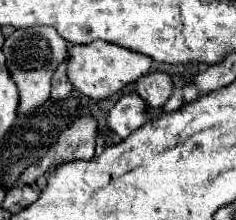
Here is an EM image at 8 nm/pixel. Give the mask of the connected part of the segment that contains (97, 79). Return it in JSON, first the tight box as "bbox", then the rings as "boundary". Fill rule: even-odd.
{"bbox":[67,40,153,100],"boundary":[[[95,40],[93,44],[85,44],[85,46],[69,46],[67,76],[79,92],[83,92],[89,98],[101,100],[101,98],[109,98],[109,96],[117,94],[127,84],[137,82],[143,74],[147,74],[151,70],[151,66],[153,66],[153,60],[147,58],[145,54],[127,50],[123,46],[115,46],[111,42]]]}

